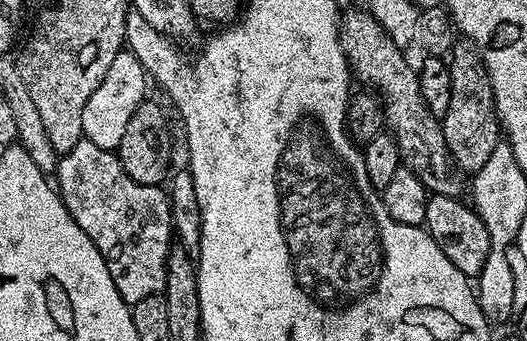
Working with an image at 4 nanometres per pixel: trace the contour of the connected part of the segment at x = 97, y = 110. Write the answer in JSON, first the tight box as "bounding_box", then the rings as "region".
{"bounding_box":[82,49,148,152],"region":[[[123,49],[120,53],[116,53],[112,66],[108,68],[108,73],[104,73],[104,81],[96,85],[92,97],[88,97],[88,105],[84,105],[82,118],[84,138],[92,141],[92,145],[100,145],[100,149],[117,152],[128,121],[132,113],[136,113],[136,105],[140,105],[147,98],[146,83],[148,84],[146,71],[134,56],[133,51]]]}

